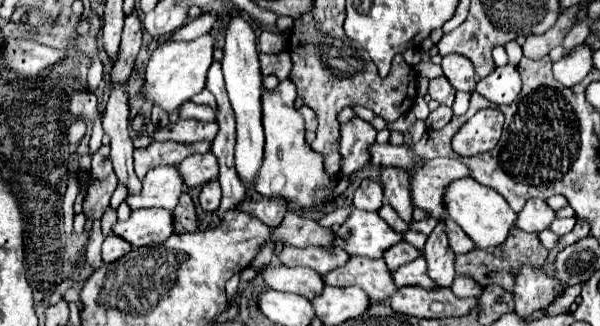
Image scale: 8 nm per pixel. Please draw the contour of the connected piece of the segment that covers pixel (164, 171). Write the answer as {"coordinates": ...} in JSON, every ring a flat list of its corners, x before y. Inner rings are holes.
{"coordinates":[[162,166,162,168,152,168,144,180,142,180,142,192,130,194,126,198,126,204,136,210,136,208,166,208,174,210,174,204,178,204,178,196,182,194,184,184,178,176,178,168]]}

